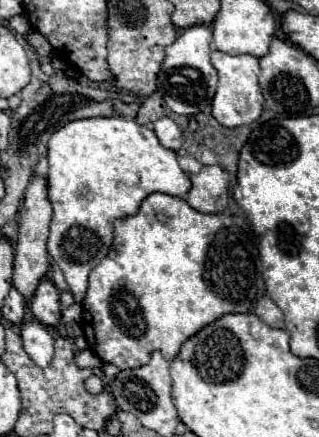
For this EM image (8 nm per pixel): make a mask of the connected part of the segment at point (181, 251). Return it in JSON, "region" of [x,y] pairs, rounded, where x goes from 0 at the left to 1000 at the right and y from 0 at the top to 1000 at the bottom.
{"region":[[[473,444],[448,458],[429,494],[373,499],[354,513],[361,513],[361,549],[348,558],[342,581],[285,618],[273,677],[254,696],[260,700],[260,760],[266,760],[266,773],[273,773],[273,787],[323,828],[361,833],[373,847],[436,842],[436,838],[455,838],[467,828],[467,815],[486,801],[498,801],[524,824],[542,824],[561,810],[567,787],[586,773],[599,773],[605,764],[618,764],[636,746],[649,746],[649,741],[674,737],[680,728],[724,719],[724,714],[781,714],[787,709],[787,696],[799,686],[799,604],[793,604],[793,590],[781,581],[787,522],[762,499],[724,494],[724,490],[636,490],[624,481],[605,481],[580,458],[567,458],[555,449]]]}

